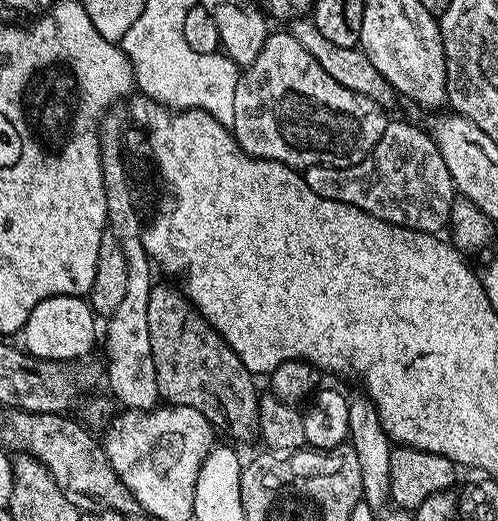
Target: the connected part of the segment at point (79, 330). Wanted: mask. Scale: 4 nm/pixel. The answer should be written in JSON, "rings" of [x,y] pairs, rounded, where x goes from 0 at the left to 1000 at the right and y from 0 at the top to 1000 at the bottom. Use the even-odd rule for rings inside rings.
{"rings":[[[127,564],[114,572],[84,576],[56,608],[44,635],[46,670],[66,687],[98,687],[100,691],[161,691],[185,672],[193,656],[195,605],[167,570]]]}

